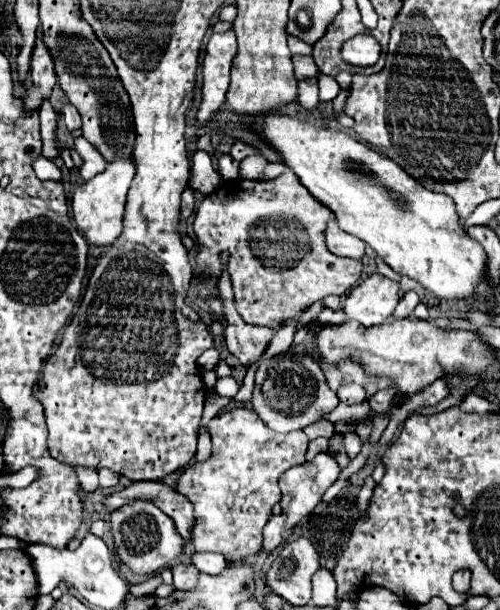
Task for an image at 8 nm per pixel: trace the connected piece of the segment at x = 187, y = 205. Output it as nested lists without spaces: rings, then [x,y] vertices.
[[[187,188],[187,190],[183,192],[183,200],[181,200],[181,218],[187,220],[187,218],[191,216],[193,208],[195,208],[195,196],[193,196],[193,190]]]

